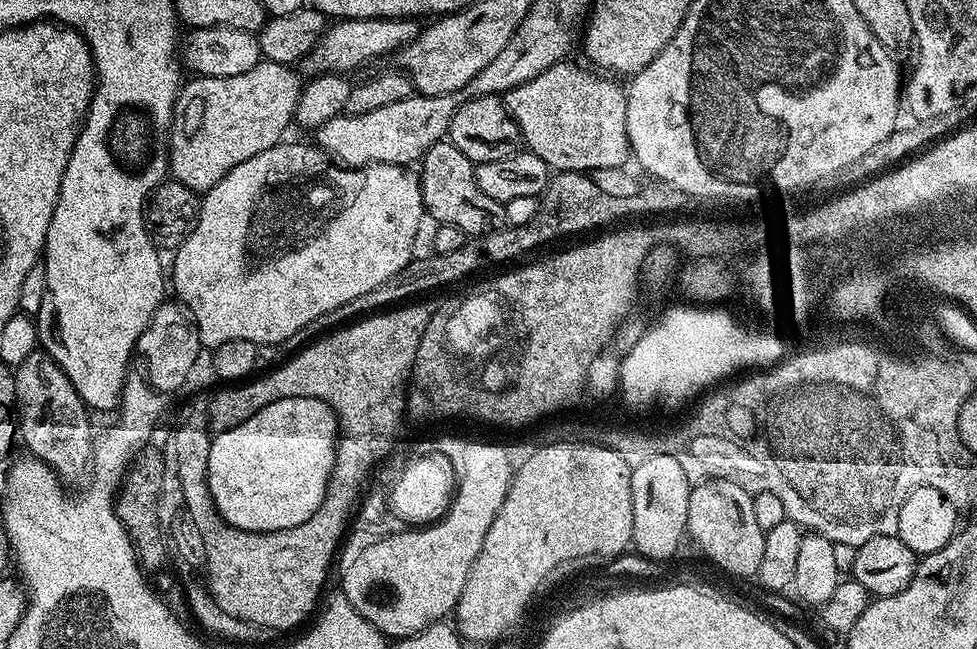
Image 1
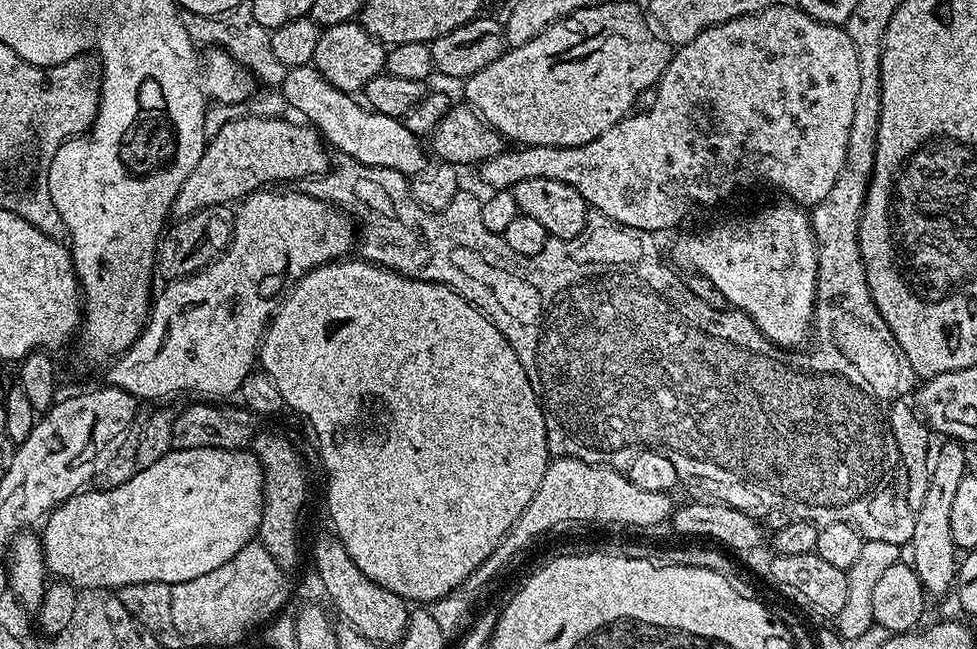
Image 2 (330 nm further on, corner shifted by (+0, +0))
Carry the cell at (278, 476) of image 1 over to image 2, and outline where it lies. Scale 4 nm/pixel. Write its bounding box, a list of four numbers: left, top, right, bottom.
[42,448,264,590]

